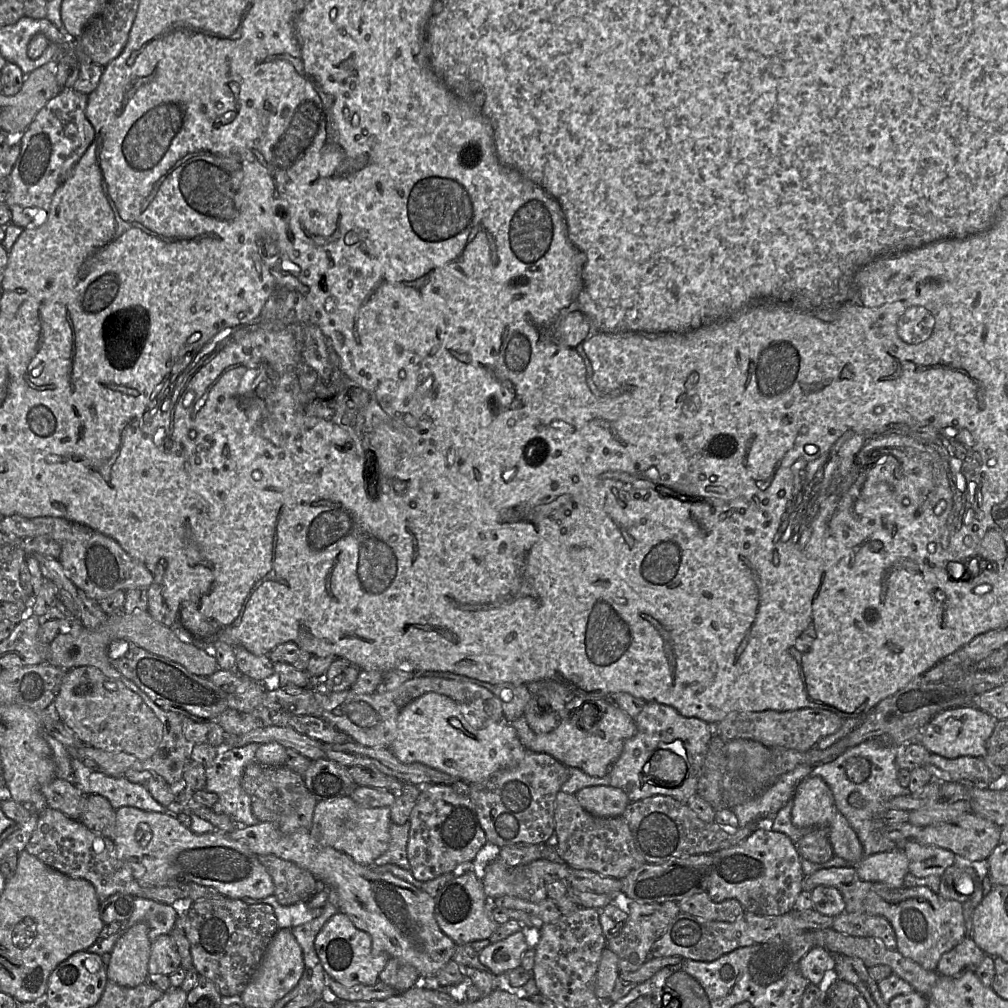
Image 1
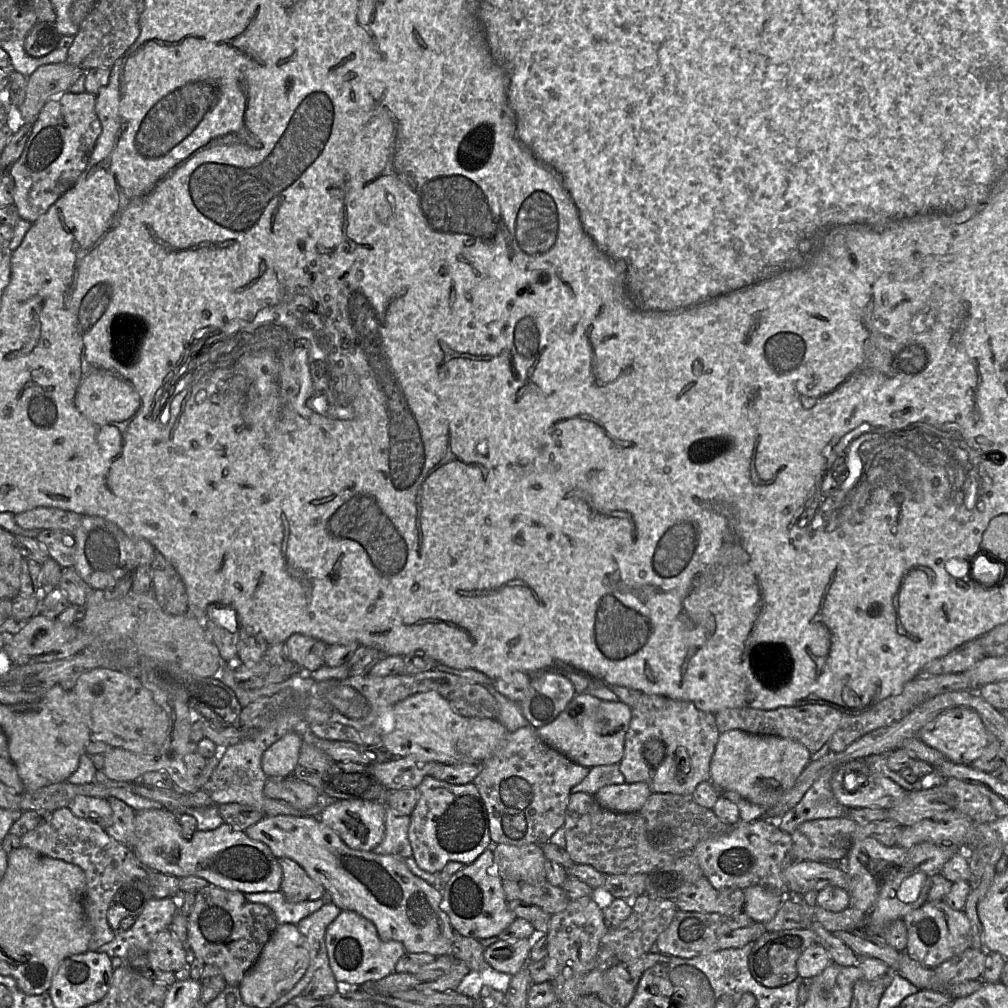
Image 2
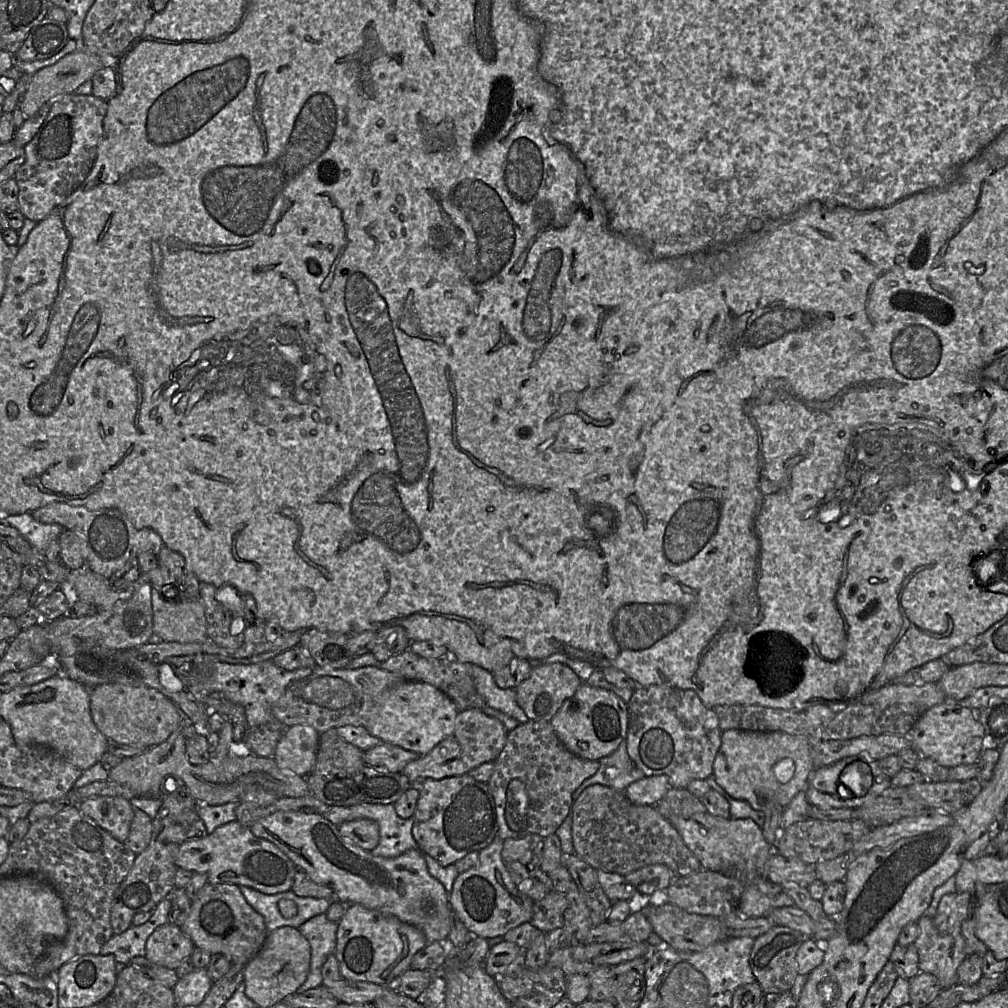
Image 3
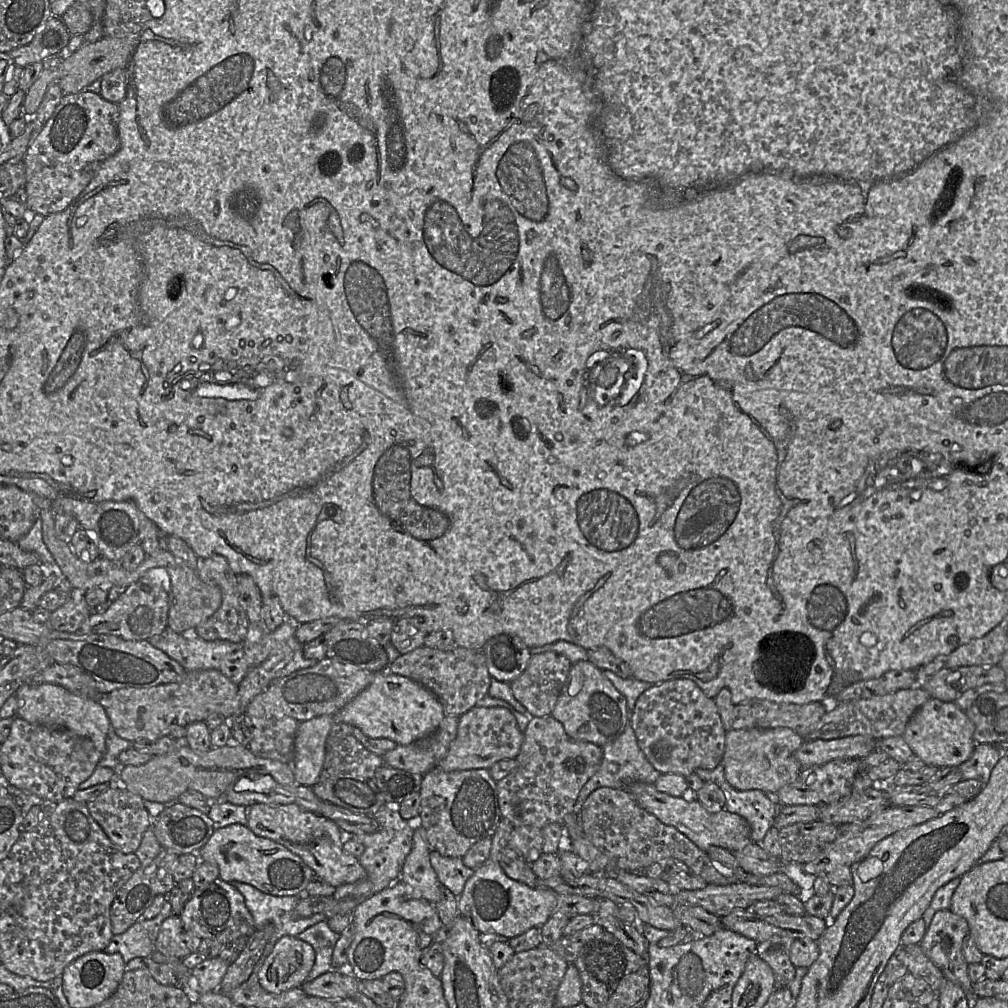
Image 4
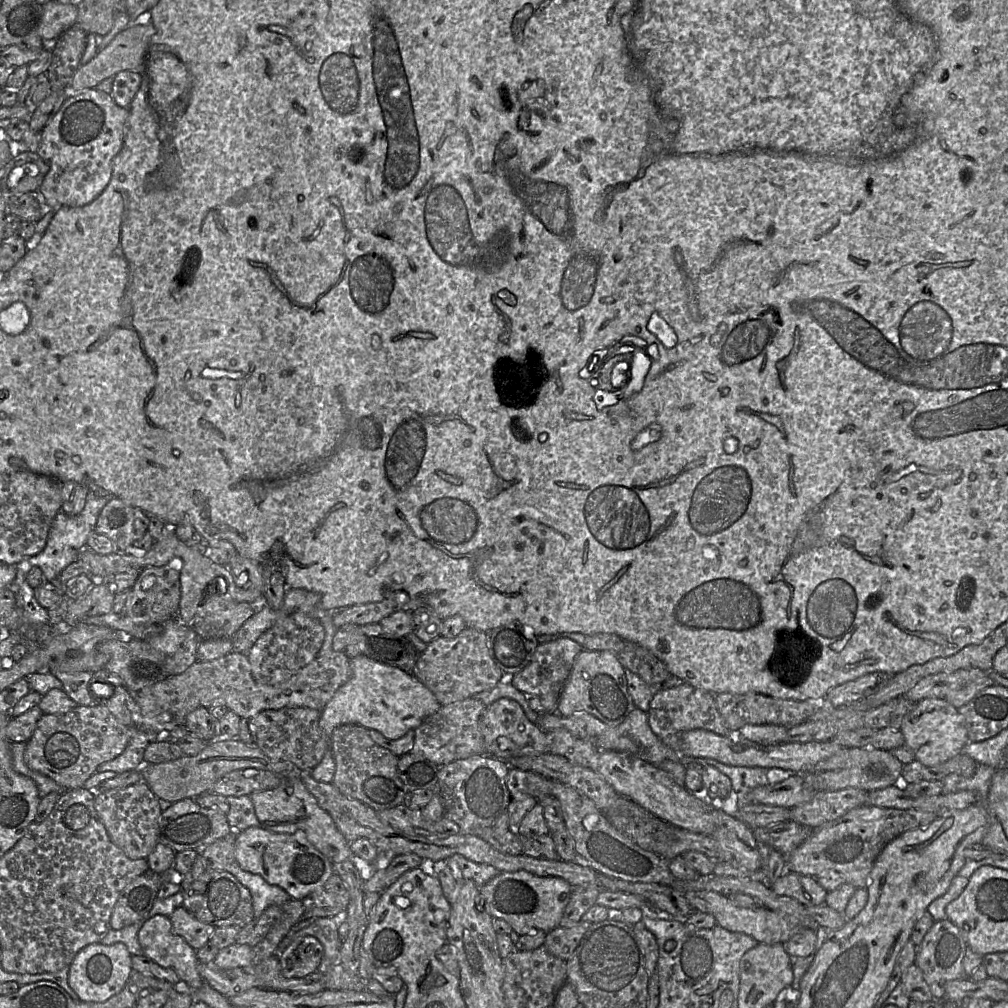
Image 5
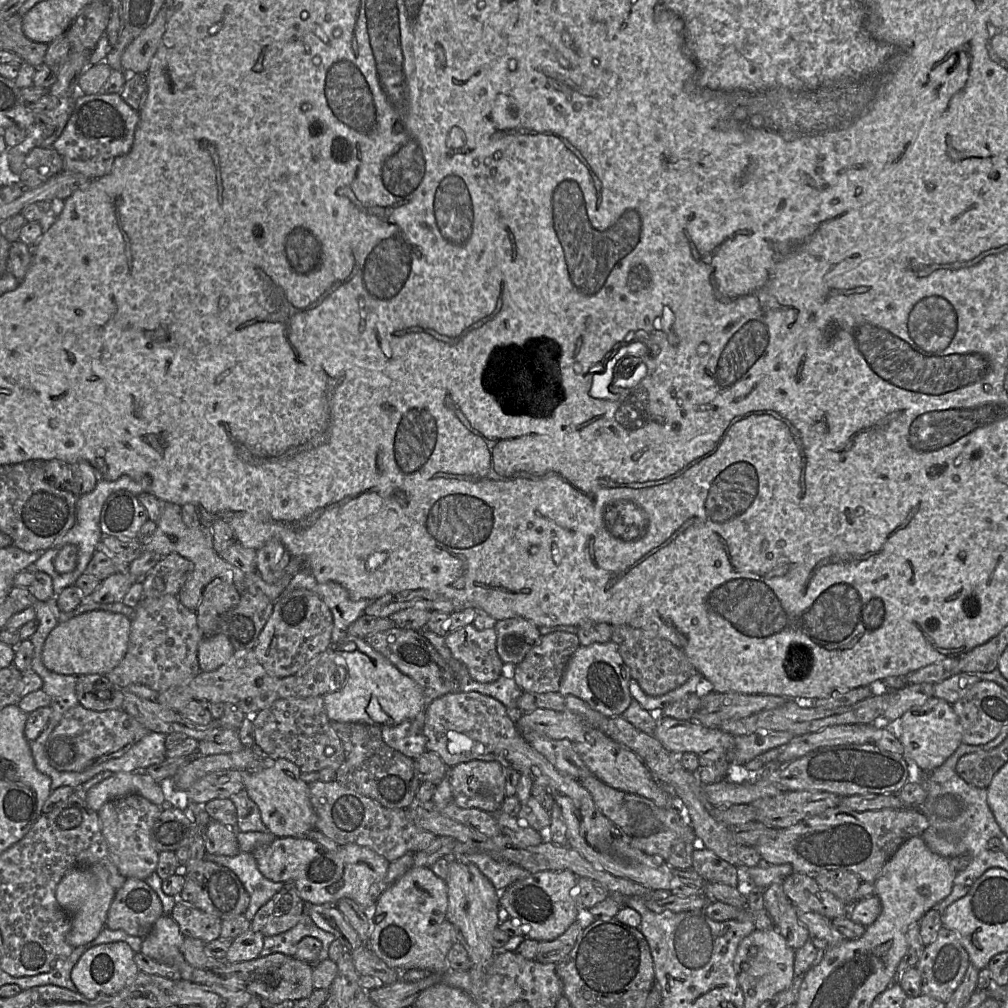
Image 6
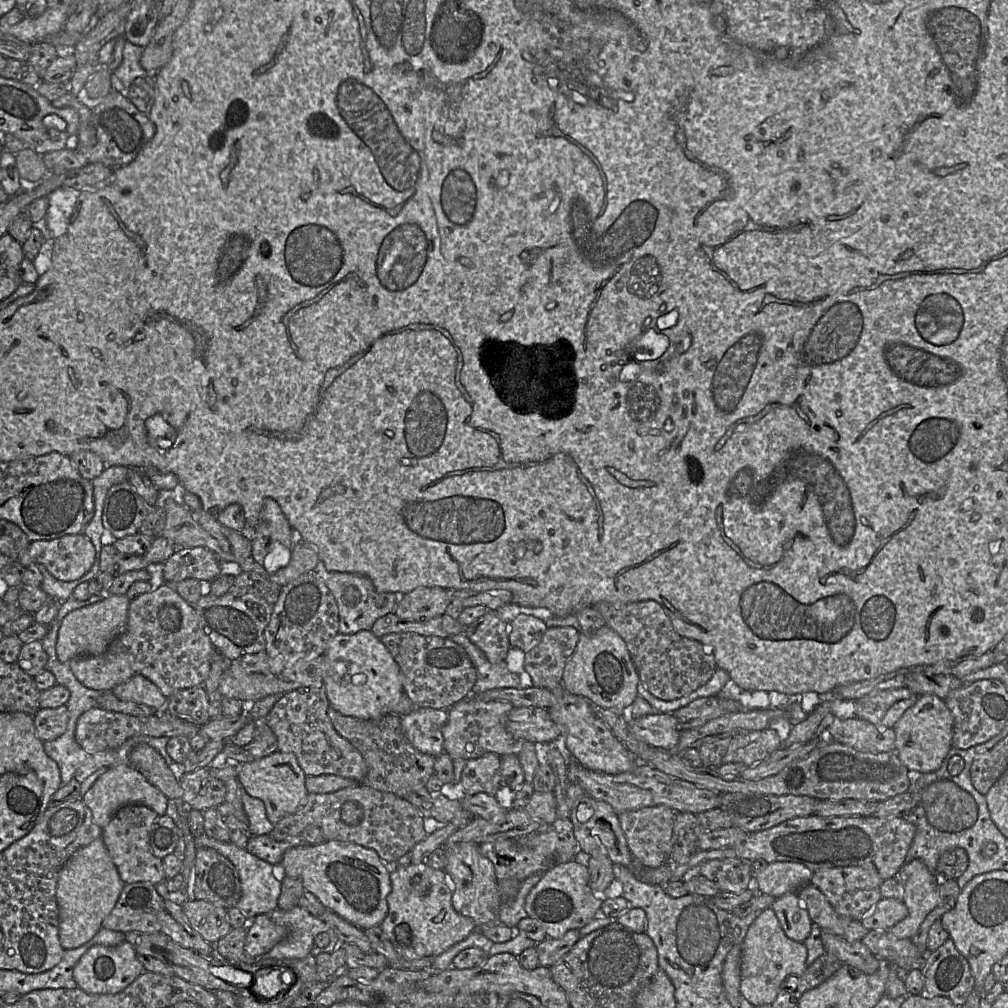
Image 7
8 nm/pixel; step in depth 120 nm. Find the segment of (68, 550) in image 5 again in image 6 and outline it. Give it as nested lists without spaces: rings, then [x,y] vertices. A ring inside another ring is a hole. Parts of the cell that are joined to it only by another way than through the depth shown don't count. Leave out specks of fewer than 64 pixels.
[[[127,475],[121,476],[115,481],[99,479],[95,488],[90,493],[83,494],[79,497],[76,504],[75,523],[72,528],[66,534],[64,534],[60,538],[57,538],[53,546],[43,552],[43,555],[30,568],[32,570],[42,571],[51,577],[53,581],[54,594],[56,594],[56,596],[60,595],[65,588],[74,585],[77,579],[81,575],[85,574],[85,569],[91,561],[95,551],[98,549],[101,538],[103,537],[100,529],[100,517],[103,505],[112,493],[119,490],[125,490],[134,494],[135,496],[138,496],[139,494],[144,492],[144,487],[142,483]],[[66,544],[73,544],[77,546],[78,561],[77,566],[73,571],[65,574],[60,574],[54,568],[54,559],[58,551]]]

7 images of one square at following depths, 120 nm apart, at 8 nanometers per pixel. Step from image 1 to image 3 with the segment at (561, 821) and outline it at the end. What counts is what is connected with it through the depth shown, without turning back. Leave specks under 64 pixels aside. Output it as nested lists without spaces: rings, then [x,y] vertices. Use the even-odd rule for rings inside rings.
[[[600,784],[591,785],[572,803],[571,813],[574,853],[595,869],[623,876],[651,864],[664,864],[676,876],[702,869],[681,834],[655,806],[635,805],[623,792]]]

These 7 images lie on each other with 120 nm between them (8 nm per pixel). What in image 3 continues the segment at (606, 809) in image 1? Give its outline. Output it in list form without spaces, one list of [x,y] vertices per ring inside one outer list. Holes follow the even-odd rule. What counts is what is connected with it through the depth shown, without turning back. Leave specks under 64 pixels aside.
[[[666,775],[645,776],[631,783],[623,793],[635,805],[654,806],[671,788]]]

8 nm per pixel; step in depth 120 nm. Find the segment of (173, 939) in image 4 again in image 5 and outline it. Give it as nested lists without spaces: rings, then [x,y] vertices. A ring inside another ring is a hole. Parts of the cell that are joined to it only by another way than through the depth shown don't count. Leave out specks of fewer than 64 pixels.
[[[177,907],[169,916],[173,932],[181,936],[194,950],[204,947],[215,927],[197,920],[184,907]]]

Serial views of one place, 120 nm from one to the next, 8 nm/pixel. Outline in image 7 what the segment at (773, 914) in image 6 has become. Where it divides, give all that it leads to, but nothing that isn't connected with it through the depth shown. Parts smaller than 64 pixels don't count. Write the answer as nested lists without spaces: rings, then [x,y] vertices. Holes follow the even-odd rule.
[[[790,892],[776,898],[771,908],[788,938],[805,941],[811,932],[812,921],[797,893]]]

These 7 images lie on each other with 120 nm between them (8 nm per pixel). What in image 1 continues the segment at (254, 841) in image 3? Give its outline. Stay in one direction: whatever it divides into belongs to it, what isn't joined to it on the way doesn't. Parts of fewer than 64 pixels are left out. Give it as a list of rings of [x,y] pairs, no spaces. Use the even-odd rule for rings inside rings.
[[[129,806],[116,809],[113,842],[118,858],[129,865],[134,878],[143,887],[196,883],[213,887],[231,899],[260,899],[275,892],[272,877],[258,856],[243,843],[220,831],[196,834],[168,810],[160,813]]]

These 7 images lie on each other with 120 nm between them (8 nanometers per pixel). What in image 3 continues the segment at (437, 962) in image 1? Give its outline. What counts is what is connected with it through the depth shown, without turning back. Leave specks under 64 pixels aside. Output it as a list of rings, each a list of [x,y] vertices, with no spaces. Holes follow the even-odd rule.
[[[276,811],[259,819],[250,829],[256,837],[276,845],[296,865],[297,869],[303,870],[312,881],[332,888],[339,902],[346,905],[360,904],[368,909],[391,914],[400,921],[419,928],[427,942],[447,940],[454,919],[454,912],[449,905],[449,894],[444,886],[430,875],[424,858],[425,853],[418,848],[410,849],[393,858],[373,856],[344,838],[338,826],[315,813]]]

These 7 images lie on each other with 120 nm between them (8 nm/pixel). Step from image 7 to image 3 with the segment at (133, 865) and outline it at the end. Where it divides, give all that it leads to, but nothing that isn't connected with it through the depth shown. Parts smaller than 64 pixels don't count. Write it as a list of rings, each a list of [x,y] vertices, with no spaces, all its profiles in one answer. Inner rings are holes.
[[[96,796],[83,800],[78,807],[119,842],[127,839],[134,817],[130,800],[120,796]]]

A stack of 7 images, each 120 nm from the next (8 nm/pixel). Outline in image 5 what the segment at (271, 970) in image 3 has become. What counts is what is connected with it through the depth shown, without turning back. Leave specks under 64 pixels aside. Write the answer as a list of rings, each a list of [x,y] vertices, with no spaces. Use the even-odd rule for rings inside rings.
[[[298,938],[278,956],[281,973],[287,979],[303,978],[316,972],[322,955],[323,946],[316,938]]]

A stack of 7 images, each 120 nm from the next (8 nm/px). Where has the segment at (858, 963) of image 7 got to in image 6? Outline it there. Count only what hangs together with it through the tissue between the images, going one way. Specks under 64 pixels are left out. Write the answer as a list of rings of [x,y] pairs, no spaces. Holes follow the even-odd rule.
[[[797,909],[797,917],[800,923],[806,926],[809,931],[809,938],[820,951],[824,951],[846,939],[834,927],[831,919],[819,913]]]

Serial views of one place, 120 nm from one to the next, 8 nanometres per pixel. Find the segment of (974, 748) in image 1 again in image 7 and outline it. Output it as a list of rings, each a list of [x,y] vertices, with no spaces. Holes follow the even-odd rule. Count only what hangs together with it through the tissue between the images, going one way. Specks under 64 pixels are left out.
[[[933,694],[918,696],[913,706],[908,708],[902,717],[893,726],[895,731],[895,753],[901,763],[909,770],[916,770],[920,773],[936,771],[942,765],[943,760],[952,748],[954,733],[954,717],[944,700]]]

